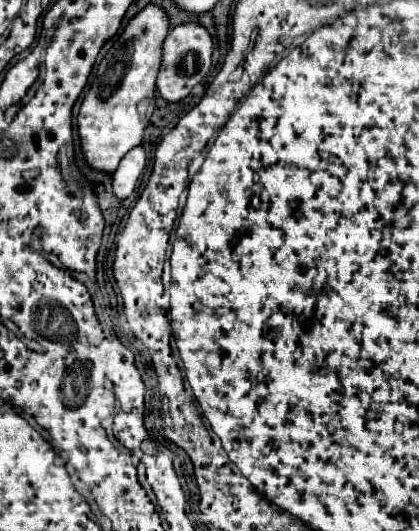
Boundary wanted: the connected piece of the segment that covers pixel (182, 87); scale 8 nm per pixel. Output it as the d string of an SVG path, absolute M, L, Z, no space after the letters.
M180 24L170 30L162 46L162 64L156 78L156 90L166 102L180 102L208 74L212 46L208 30L200 24Z

